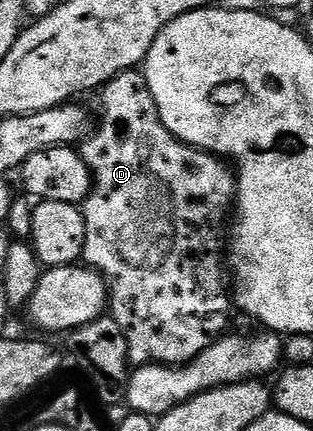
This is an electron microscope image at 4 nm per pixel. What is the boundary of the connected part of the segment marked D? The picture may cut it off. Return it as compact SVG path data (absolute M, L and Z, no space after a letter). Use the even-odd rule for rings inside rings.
M131 70L122 72L115 80L110 80L105 88L101 89L102 121L97 121L96 131L89 138L81 141L80 151L84 162L90 167L94 175L94 189L90 197L81 205L82 213L86 219L86 237L82 260L85 267L93 268L106 277L108 285L108 312L120 327L124 338L128 342L130 363L134 366L144 364L168 364L181 366L189 360L195 360L201 352L208 350L219 336L227 331L230 324L230 308L232 312L232 292L228 287L228 272L224 267L224 236L222 240L222 227L226 224L226 215L231 215L232 205L236 200L236 176L233 171L225 168L223 161L212 152L203 152L194 148L183 140L176 139L164 126L158 113L156 102L148 90L148 82L141 71Z

